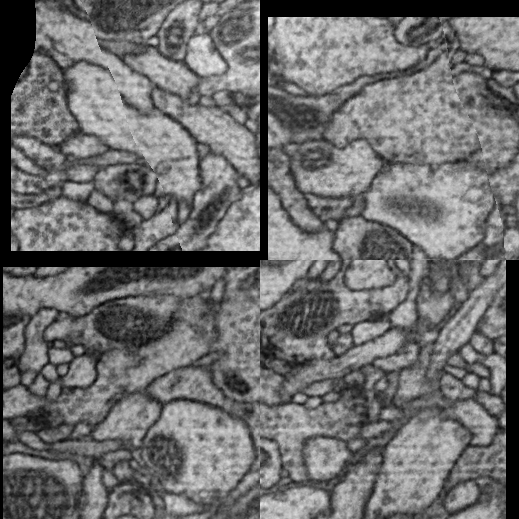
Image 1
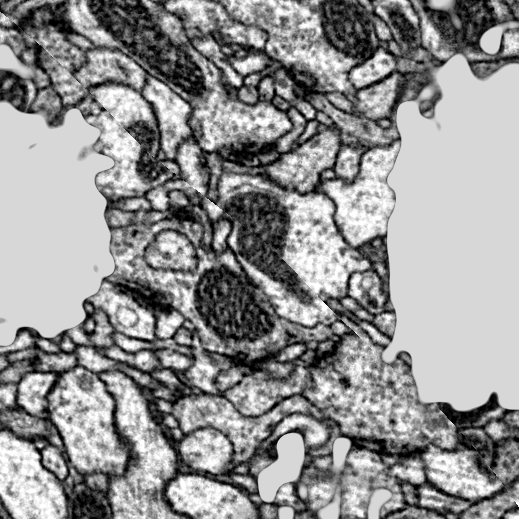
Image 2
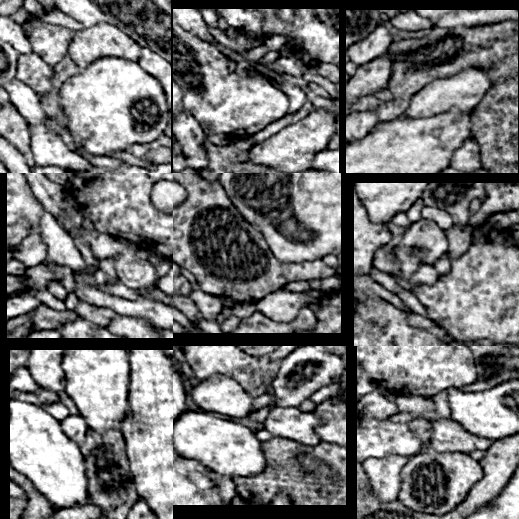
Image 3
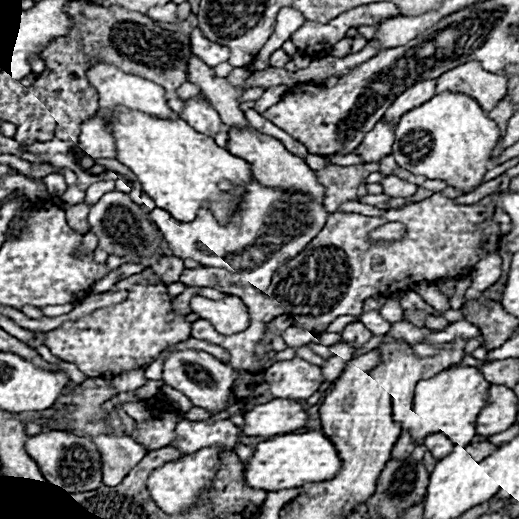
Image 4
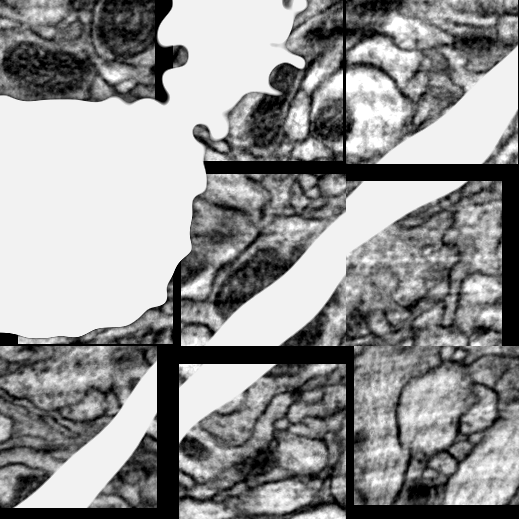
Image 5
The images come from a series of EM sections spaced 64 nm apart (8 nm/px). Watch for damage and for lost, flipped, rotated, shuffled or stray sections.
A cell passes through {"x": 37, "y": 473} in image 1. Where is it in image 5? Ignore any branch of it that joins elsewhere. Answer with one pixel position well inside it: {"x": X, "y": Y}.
{"x": 218, "y": 234}

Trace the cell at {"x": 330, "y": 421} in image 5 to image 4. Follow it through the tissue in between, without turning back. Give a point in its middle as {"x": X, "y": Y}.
{"x": 368, "y": 362}

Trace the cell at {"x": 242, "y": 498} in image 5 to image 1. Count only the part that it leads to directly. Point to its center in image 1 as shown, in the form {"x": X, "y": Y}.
{"x": 324, "y": 457}

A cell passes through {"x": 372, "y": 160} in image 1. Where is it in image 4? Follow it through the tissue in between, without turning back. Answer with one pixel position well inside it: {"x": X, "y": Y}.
{"x": 5, "y": 382}

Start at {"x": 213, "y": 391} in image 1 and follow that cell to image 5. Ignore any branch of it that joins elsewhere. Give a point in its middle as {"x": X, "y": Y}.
{"x": 380, "y": 50}

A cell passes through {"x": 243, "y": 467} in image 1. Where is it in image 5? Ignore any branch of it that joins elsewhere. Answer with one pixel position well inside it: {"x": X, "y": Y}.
{"x": 361, "y": 112}

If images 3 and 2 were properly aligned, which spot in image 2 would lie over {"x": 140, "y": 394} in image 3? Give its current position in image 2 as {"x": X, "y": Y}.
{"x": 122, "y": 428}

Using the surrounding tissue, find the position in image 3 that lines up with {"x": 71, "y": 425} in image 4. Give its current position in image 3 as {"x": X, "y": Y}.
{"x": 443, "y": 446}

